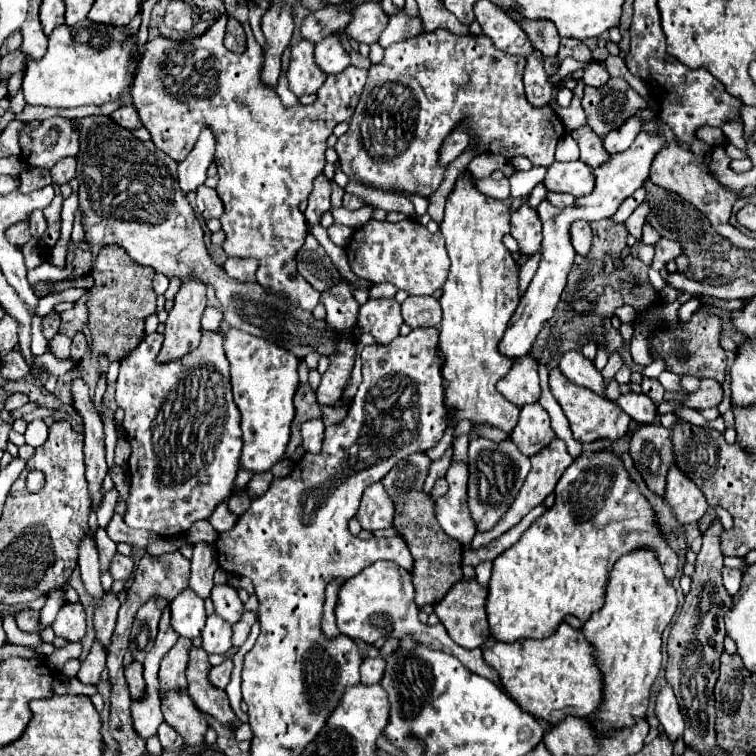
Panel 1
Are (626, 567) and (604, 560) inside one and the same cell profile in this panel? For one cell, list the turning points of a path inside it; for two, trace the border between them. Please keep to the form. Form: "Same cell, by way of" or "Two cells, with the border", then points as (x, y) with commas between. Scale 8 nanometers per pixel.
Two cells, with the border (605, 602), (610, 571), (612, 571), (620, 557), (632, 551), (648, 550), (654, 553), (662, 566), (665, 577)

